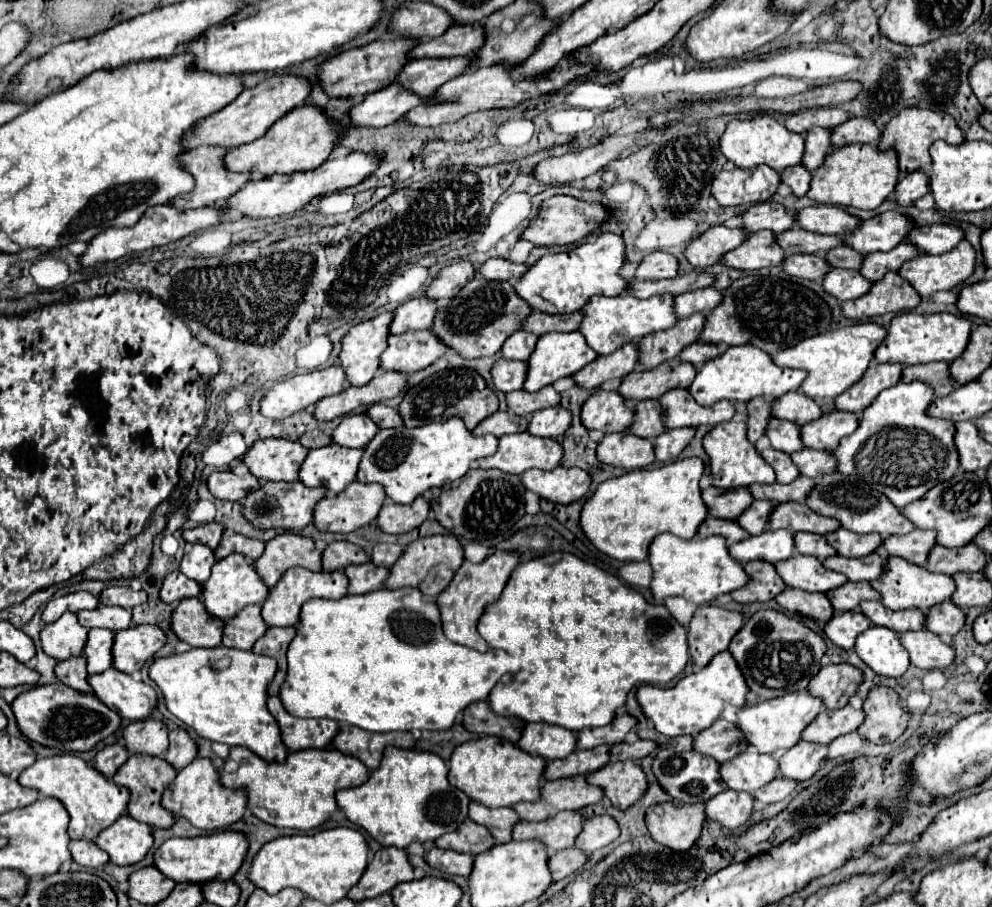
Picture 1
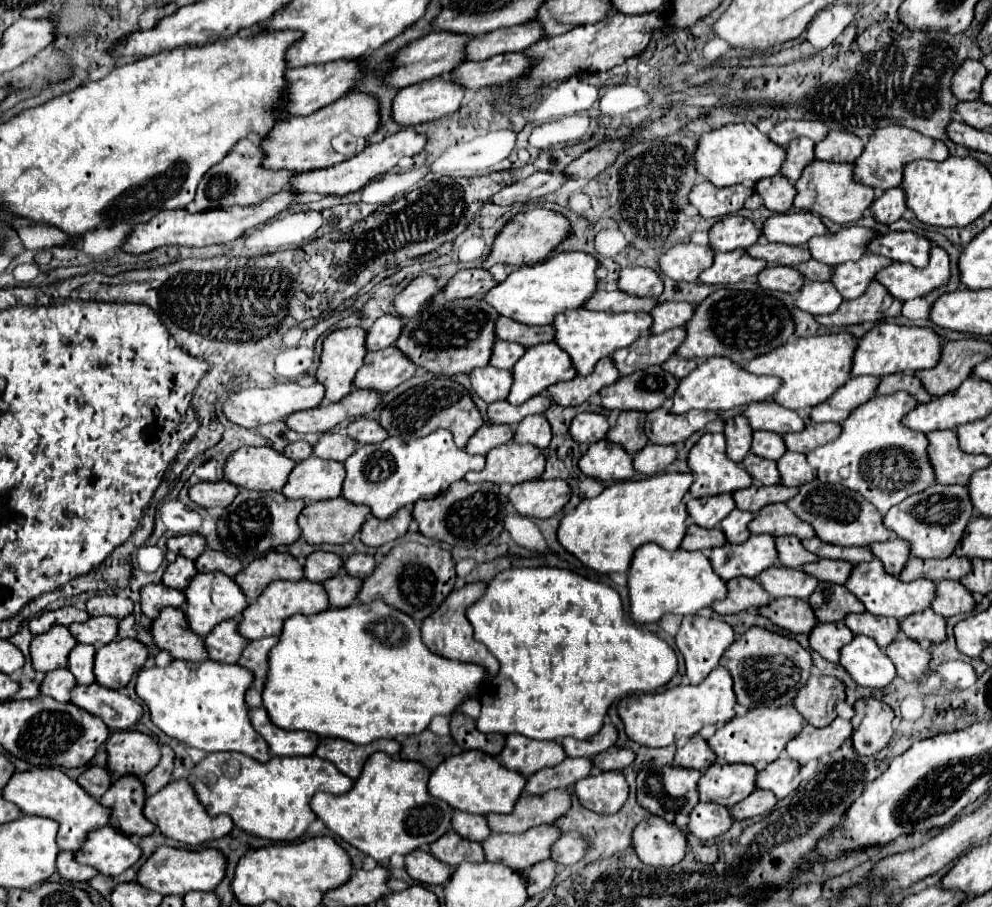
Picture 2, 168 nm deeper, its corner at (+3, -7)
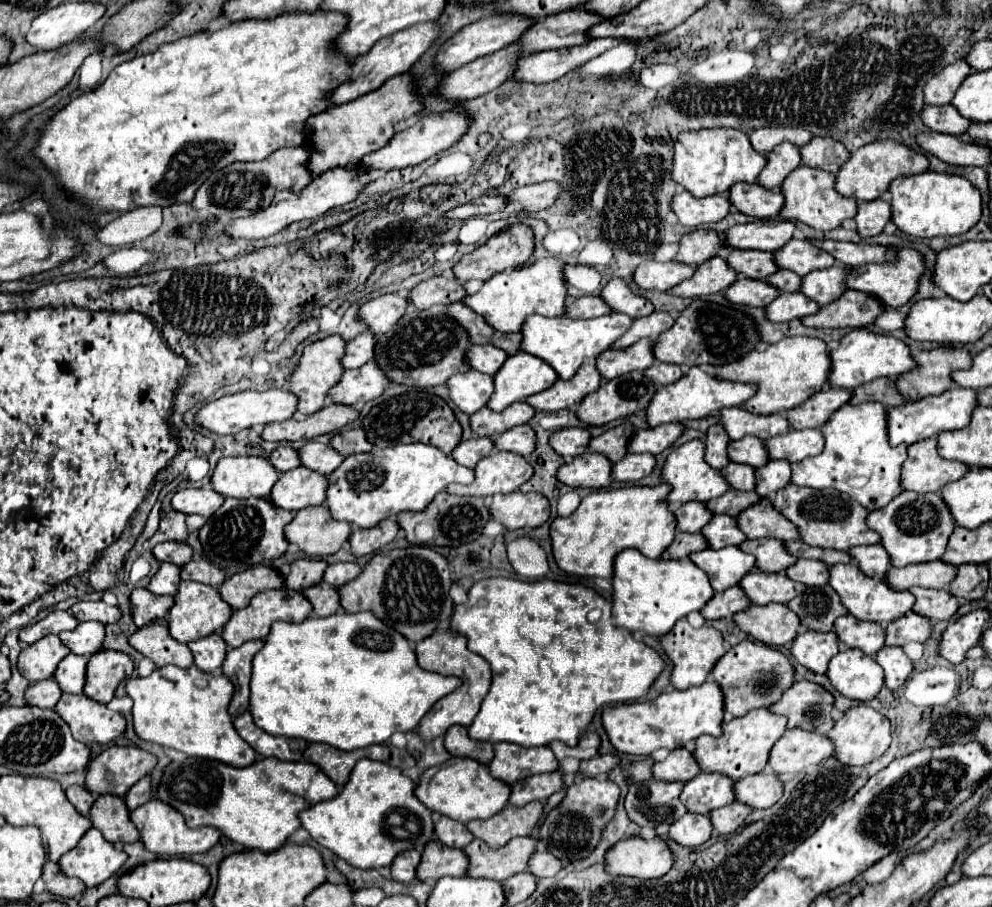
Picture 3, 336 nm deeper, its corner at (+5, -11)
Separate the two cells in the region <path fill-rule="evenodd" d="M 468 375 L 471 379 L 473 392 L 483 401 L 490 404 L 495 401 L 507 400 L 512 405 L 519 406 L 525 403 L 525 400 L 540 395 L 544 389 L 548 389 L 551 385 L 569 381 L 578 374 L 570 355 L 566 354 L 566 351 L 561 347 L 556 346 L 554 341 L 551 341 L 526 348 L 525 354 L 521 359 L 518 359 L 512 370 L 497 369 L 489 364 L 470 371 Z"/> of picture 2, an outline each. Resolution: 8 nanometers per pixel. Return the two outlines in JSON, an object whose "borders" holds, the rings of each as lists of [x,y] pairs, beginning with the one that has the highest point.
{"borders":[[[[554,341],[526,348],[525,354],[521,359],[518,359],[517,364],[512,368],[512,374],[513,385],[506,400],[515,406],[522,405],[525,400],[540,395],[544,389],[548,389],[555,383],[569,381],[578,375],[570,355],[566,354],[566,351],[562,350],[561,347],[556,346]]],[[[490,364],[470,371],[468,375],[473,392],[488,404],[506,400],[513,385],[512,370],[497,369]]]]}

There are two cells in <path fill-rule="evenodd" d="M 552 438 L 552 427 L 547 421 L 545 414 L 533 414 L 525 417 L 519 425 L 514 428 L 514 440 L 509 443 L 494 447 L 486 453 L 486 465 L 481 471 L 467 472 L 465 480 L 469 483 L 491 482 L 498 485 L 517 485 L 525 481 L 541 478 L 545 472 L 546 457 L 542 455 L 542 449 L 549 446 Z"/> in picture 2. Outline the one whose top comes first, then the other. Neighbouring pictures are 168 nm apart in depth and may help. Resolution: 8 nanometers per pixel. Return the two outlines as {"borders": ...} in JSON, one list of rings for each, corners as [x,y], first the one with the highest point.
{"borders":[[[[533,414],[525,417],[514,428],[514,440],[517,443],[530,444],[540,450],[549,446],[552,438],[552,427],[545,414]]],[[[515,440],[509,443],[494,447],[492,451],[486,453],[486,465],[481,471],[467,472],[465,480],[469,483],[491,482],[498,485],[517,485],[525,481],[532,481],[541,478],[545,472],[546,457],[542,455],[542,450],[534,445],[517,443]]]]}

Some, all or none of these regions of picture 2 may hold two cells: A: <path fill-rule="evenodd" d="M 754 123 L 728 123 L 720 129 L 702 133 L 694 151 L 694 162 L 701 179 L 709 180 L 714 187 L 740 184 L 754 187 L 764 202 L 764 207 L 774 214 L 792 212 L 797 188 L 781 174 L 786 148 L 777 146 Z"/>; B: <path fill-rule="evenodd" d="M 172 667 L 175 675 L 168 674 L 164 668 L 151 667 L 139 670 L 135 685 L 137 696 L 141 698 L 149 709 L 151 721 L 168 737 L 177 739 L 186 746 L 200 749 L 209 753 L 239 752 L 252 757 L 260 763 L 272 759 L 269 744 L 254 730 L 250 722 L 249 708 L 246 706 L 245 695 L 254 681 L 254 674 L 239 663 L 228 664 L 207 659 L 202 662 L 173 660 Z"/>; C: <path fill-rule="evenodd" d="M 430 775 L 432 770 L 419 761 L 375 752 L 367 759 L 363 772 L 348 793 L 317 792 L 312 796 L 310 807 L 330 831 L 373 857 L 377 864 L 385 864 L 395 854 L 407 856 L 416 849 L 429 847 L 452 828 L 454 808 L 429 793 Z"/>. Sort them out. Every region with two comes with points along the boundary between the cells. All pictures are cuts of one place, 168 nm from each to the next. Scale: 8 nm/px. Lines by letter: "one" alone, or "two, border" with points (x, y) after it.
A: two, border (780, 172), (772, 176), (760, 178), (754, 186)
B: one
C: one

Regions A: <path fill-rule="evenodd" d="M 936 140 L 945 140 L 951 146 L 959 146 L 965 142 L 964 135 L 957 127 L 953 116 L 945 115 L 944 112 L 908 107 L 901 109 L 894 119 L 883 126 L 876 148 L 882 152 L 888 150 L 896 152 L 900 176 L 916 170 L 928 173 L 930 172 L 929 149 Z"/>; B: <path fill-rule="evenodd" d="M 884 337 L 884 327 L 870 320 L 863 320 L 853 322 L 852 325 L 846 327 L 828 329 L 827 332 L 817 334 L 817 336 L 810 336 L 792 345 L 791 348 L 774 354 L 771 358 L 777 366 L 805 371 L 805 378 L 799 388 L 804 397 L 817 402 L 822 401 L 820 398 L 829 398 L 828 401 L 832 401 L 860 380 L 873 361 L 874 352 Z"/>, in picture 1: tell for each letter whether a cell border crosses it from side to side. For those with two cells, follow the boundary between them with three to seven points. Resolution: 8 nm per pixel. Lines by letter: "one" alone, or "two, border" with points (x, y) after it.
A: one
B: one

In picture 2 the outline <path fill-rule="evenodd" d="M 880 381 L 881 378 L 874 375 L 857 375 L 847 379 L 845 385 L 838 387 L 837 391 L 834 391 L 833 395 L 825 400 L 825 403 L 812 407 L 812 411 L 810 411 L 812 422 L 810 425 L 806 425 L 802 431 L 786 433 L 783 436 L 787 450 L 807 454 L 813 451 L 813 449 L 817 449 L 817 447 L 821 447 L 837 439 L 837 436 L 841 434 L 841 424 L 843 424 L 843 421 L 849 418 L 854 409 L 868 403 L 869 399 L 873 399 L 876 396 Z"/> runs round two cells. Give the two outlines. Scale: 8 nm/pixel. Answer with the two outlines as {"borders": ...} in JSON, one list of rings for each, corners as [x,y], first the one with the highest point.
{"borders":[[[[857,375],[847,379],[825,403],[812,407],[810,419],[814,423],[834,422],[843,424],[851,412],[876,396],[881,378],[874,375]]],[[[823,422],[806,425],[802,431],[786,433],[783,436],[788,451],[807,454],[830,441],[837,439],[841,434],[840,423]]]]}

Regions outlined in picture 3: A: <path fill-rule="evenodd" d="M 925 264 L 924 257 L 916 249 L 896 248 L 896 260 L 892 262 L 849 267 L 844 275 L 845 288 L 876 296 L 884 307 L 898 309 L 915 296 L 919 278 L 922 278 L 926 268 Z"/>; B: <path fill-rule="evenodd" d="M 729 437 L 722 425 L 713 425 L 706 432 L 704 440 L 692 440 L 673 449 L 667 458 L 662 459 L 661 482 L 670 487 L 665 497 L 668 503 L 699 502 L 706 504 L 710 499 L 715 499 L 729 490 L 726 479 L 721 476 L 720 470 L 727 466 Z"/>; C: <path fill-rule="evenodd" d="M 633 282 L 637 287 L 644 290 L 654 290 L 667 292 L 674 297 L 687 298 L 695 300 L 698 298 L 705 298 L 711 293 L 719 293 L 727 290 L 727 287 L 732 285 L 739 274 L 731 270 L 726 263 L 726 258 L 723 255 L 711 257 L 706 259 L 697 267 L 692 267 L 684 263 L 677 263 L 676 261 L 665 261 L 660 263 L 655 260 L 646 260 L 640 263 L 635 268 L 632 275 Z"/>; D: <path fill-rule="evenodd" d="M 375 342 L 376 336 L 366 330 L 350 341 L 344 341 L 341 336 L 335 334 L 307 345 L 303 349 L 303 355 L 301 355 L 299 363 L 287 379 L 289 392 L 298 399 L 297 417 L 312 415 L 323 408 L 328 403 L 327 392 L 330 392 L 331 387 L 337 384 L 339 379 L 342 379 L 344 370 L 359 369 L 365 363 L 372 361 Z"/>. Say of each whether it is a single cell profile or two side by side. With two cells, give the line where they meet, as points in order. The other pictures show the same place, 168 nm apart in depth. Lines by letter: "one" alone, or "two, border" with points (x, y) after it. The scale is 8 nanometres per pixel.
A: one
B: two, border (704, 440), (704, 460), (719, 470)
C: two, border (696, 267), (691, 276), (665, 291)
D: two, border (346, 341), (341, 358), (341, 366), (344, 369)

